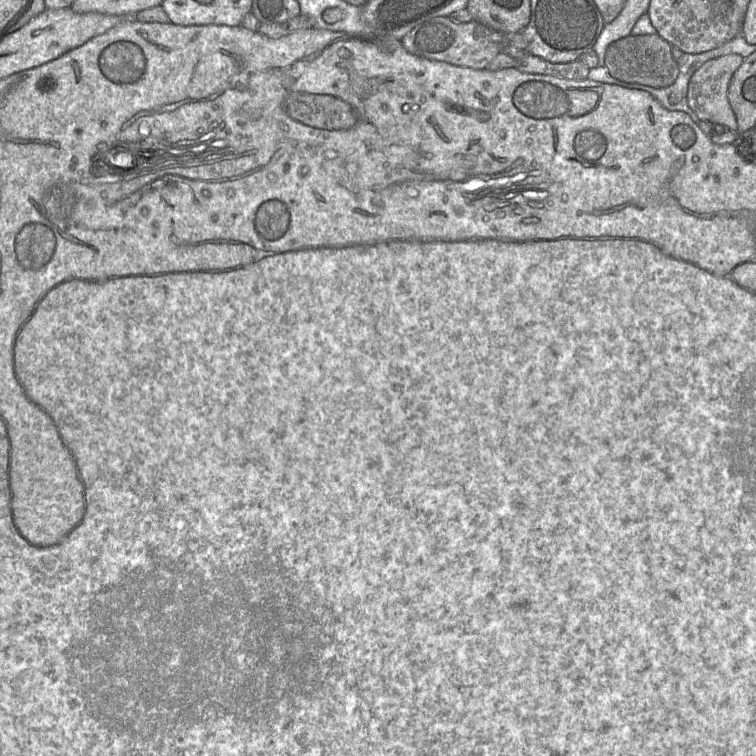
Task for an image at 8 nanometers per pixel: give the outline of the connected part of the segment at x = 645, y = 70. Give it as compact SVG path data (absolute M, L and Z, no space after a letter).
M658 33L628 35L608 45L604 65L609 74L618 80L654 88L665 88L671 86L679 74L678 64L672 57L671 48L672 45Z

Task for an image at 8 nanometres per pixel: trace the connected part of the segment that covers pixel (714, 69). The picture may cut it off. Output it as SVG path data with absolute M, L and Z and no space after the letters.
M727 54L706 61L691 76L687 88L687 103L700 120L726 126L731 131L737 130L736 116L729 104L727 91L734 72L744 58L739 54Z

